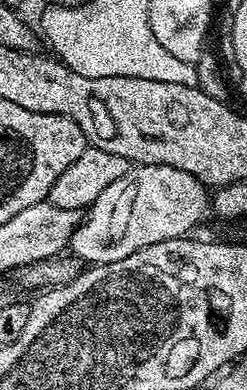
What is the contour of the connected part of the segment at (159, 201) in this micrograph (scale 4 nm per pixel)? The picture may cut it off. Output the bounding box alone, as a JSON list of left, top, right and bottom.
[70,165,210,264]

